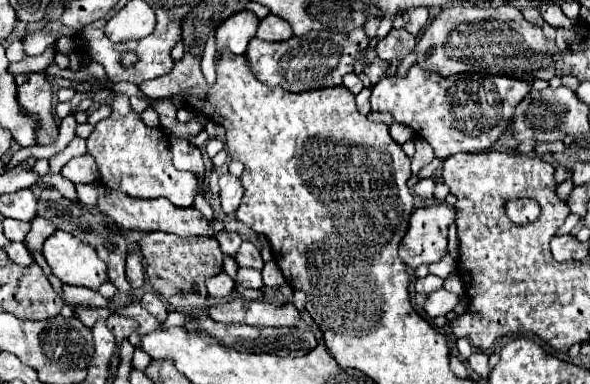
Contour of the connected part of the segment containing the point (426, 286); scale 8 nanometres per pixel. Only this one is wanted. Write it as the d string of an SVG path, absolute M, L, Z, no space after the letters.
M427 275L427 277L415 281L415 291L423 293L423 295L429 295L429 293L441 289L441 287L443 287L443 279L437 277L437 275Z

